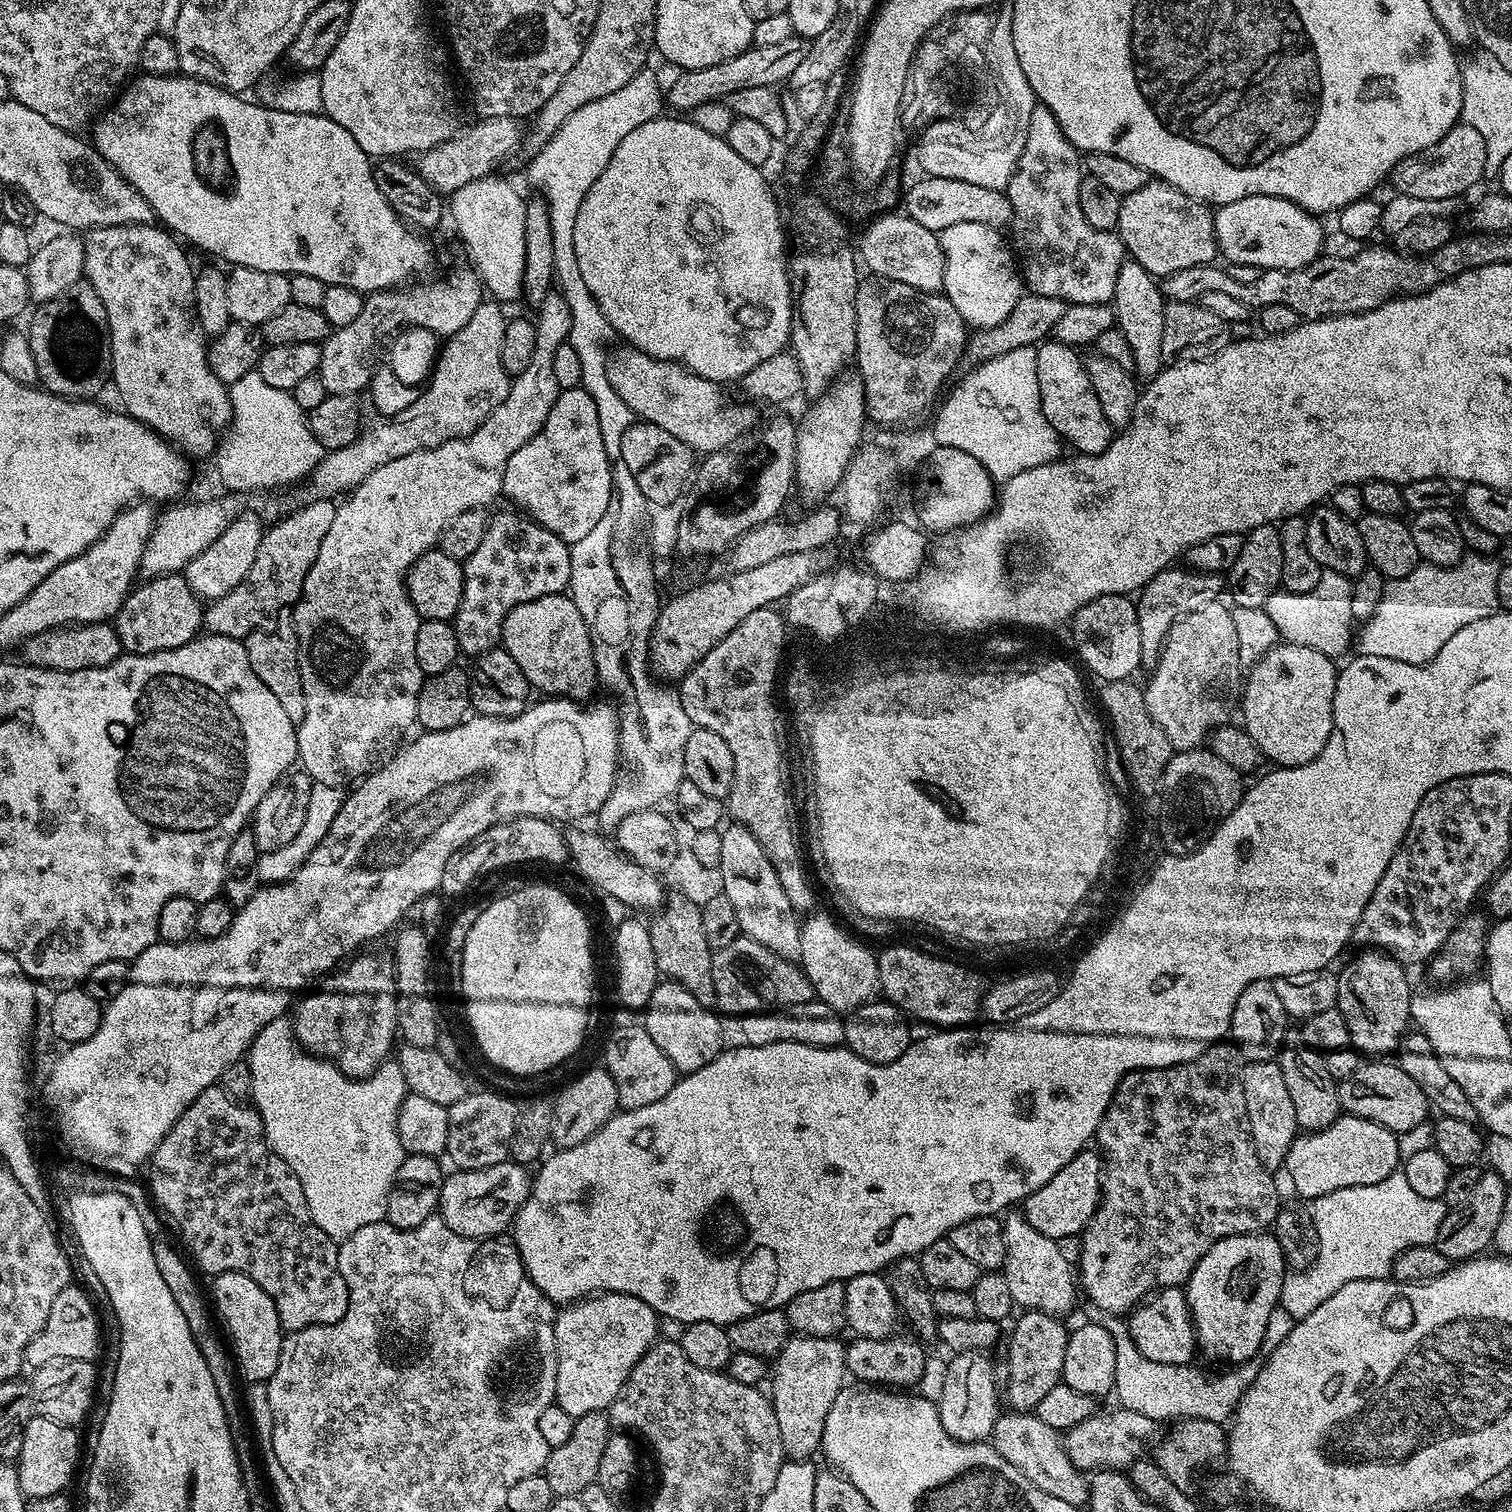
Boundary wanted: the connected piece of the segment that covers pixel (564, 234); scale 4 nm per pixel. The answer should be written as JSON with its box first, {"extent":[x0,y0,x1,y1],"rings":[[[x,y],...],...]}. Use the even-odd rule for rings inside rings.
{"extent":[528,66,662,460],"rings":[[[646,66],[626,86],[614,90],[614,94],[605,94],[594,102],[586,102],[579,110],[574,110],[562,126],[558,126],[558,134],[542,146],[538,155],[531,157],[528,168],[528,180],[537,188],[539,195],[548,203],[550,210],[550,231],[554,242],[554,279],[555,287],[570,306],[570,334],[566,341],[574,348],[582,364],[582,376],[579,387],[594,398],[597,407],[598,426],[602,433],[603,445],[607,456],[611,460],[619,459],[621,452],[622,434],[635,423],[636,417],[626,402],[618,398],[618,390],[610,386],[608,362],[609,349],[604,349],[608,336],[613,335],[611,326],[606,322],[602,310],[598,310],[598,302],[594,302],[594,294],[590,294],[586,281],[578,271],[578,257],[574,254],[574,222],[578,218],[578,210],[594,182],[598,182],[598,174],[606,170],[606,162],[618,150],[618,142],[630,134],[642,122],[650,122],[661,115],[660,100],[662,104],[662,84]]]}

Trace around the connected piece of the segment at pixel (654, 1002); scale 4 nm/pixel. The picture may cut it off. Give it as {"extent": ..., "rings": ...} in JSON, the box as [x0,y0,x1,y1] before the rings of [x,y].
{"extent":[642,978,725,1074],"rings":[[[664,978],[657,983],[642,1016],[646,1034],[650,1034],[658,1050],[662,1050],[666,1058],[670,1058],[677,1073],[687,1074],[702,1070],[702,1066],[714,1062],[714,1058],[725,1047],[724,1032],[720,1029],[721,1017],[712,1008],[704,1008],[702,1002],[698,1002],[698,998],[690,994],[690,990],[686,990],[681,984],[675,984],[673,980]]]}

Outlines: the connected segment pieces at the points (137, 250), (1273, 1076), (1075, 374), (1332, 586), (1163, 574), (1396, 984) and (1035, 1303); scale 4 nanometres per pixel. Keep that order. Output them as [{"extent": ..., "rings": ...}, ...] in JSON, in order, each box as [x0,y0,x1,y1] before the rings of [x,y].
[{"extent":[83,224,233,457],"rings":[[[123,224],[122,226],[106,226],[105,228],[91,229],[83,237],[84,242],[84,276],[87,283],[98,290],[102,298],[102,306],[106,306],[106,318],[110,322],[110,346],[112,347],[112,375],[111,383],[116,384],[116,392],[120,395],[123,411],[136,420],[142,422],[146,427],[153,428],[159,436],[176,445],[180,450],[191,457],[211,457],[217,451],[218,439],[212,428],[227,429],[233,423],[232,403],[228,397],[228,385],[223,384],[214,374],[214,370],[208,365],[208,345],[202,326],[198,322],[198,310],[194,298],[194,286],[196,285],[196,272],[188,261],[186,253],[180,249],[181,243],[163,227],[151,224]]]},{"extent":[1244,1060,1298,1170],"rings":[[[1258,1060],[1249,1063],[1244,1069],[1244,1089],[1246,1090],[1246,1114],[1250,1118],[1250,1134],[1254,1138],[1254,1148],[1262,1166],[1276,1170],[1283,1165],[1291,1143],[1298,1135],[1294,1102],[1286,1090],[1279,1063],[1271,1060]]]},{"extent":[1036,338,1114,456],"rings":[[[1048,338],[1036,348],[1036,365],[1038,366],[1038,394],[1042,402],[1042,414],[1046,414],[1046,422],[1054,426],[1061,441],[1068,444],[1082,456],[1097,456],[1106,446],[1110,446],[1114,429],[1106,422],[1106,414],[1102,414],[1102,406],[1094,394],[1094,386],[1090,386],[1090,374],[1086,374],[1085,357],[1079,356],[1077,349],[1071,344],[1063,344],[1055,338]]]},{"extent":[1263,572,1354,658],"rings":[[[1329,572],[1322,574],[1318,586],[1306,594],[1277,590],[1270,594],[1263,610],[1277,627],[1279,639],[1285,644],[1310,646],[1318,654],[1339,658],[1348,647],[1354,644],[1354,621],[1350,602],[1352,601],[1352,580],[1349,577]]]},{"extent":[1134,566,1226,670],"rings":[[[1169,566],[1150,578],[1150,582],[1140,589],[1134,600],[1138,630],[1142,634],[1141,665],[1148,670],[1155,668],[1160,661],[1160,651],[1170,634],[1170,626],[1174,626],[1174,622],[1186,614],[1194,614],[1194,610],[1202,610],[1202,606],[1219,601],[1220,591],[1225,591],[1225,588],[1226,580],[1221,573],[1197,572],[1187,566]]]},{"extent":[1336,950,1414,1054],"rings":[[[1360,950],[1360,953],[1345,966],[1339,969],[1336,981],[1338,982],[1338,998],[1336,1007],[1346,1018],[1346,1028],[1350,1030],[1351,1047],[1361,1054],[1367,1052],[1392,1052],[1401,1047],[1401,1040],[1410,1028],[1412,1020],[1412,997],[1414,989],[1408,985],[1408,976],[1405,965],[1393,956],[1379,950]]]},{"extent":[1002,1211,1078,1317],"rings":[[[1009,1211],[1002,1223],[1006,1238],[1006,1258],[1002,1271],[1016,1308],[1067,1317],[1067,1312],[1076,1304],[1078,1280],[1074,1275],[1073,1265],[1072,1268],[1068,1265],[1068,1260],[1060,1249],[1063,1247],[1057,1241],[1046,1238],[1046,1234],[1038,1234],[1038,1230],[1034,1230],[1034,1226],[1030,1226],[1030,1222],[1019,1211]]]}]

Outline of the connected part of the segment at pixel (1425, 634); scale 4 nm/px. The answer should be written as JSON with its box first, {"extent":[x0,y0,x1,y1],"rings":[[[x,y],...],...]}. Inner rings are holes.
{"extent":[1358,555,1500,664],"rings":[[[1465,555],[1459,564],[1443,568],[1437,564],[1421,562],[1406,578],[1391,581],[1382,594],[1382,602],[1378,602],[1378,610],[1369,620],[1363,621],[1358,632],[1358,652],[1362,656],[1378,658],[1394,658],[1398,662],[1411,664],[1427,664],[1435,658],[1438,650],[1446,646],[1453,634],[1458,634],[1462,626],[1470,626],[1470,622],[1478,622],[1478,618],[1490,618],[1500,608],[1498,602],[1498,571],[1491,568],[1494,563],[1491,556]]]}

